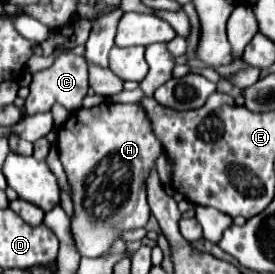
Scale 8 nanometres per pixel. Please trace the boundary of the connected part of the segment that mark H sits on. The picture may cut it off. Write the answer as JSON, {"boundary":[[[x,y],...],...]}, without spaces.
{"boundary":[[[100,103],[92,109],[72,111],[70,119],[58,133],[58,153],[72,187],[74,217],[70,221],[70,231],[80,257],[106,255],[112,245],[122,239],[124,231],[146,227],[150,217],[150,207],[146,203],[146,177],[162,151],[162,143],[156,139],[152,123],[138,103]]]}

